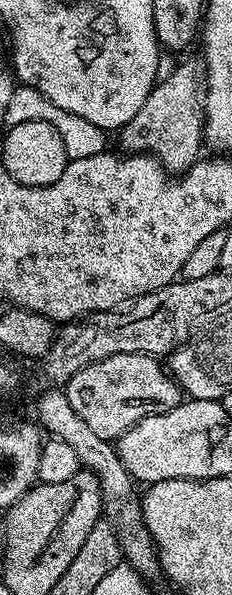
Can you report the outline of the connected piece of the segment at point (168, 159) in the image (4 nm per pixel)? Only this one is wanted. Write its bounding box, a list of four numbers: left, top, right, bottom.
[117,55,206,174]

